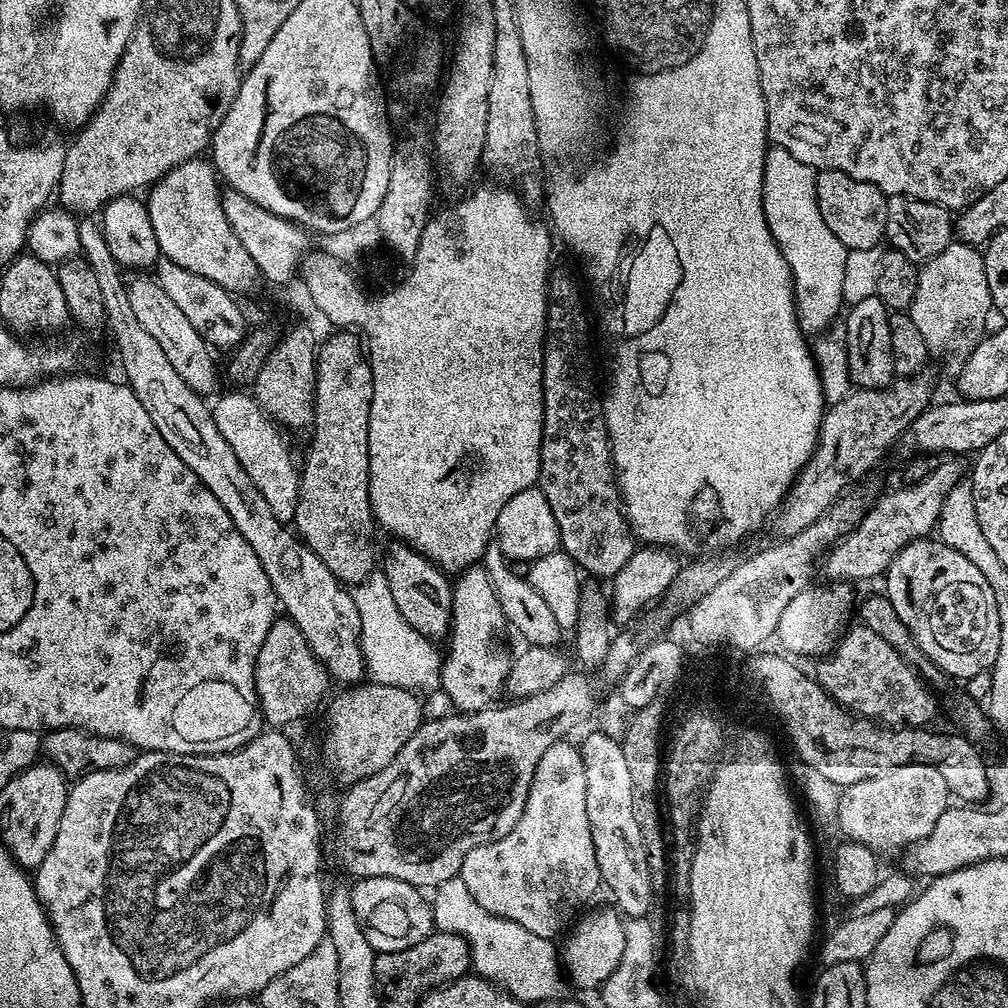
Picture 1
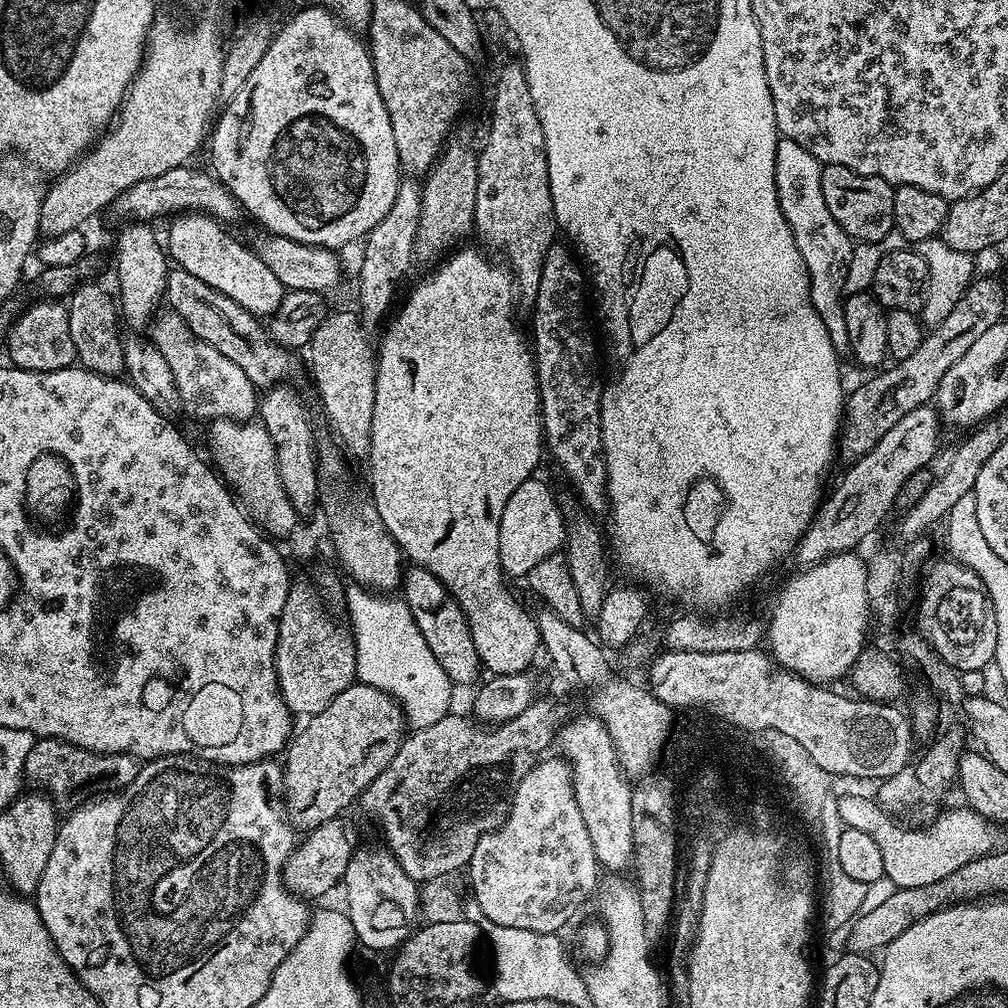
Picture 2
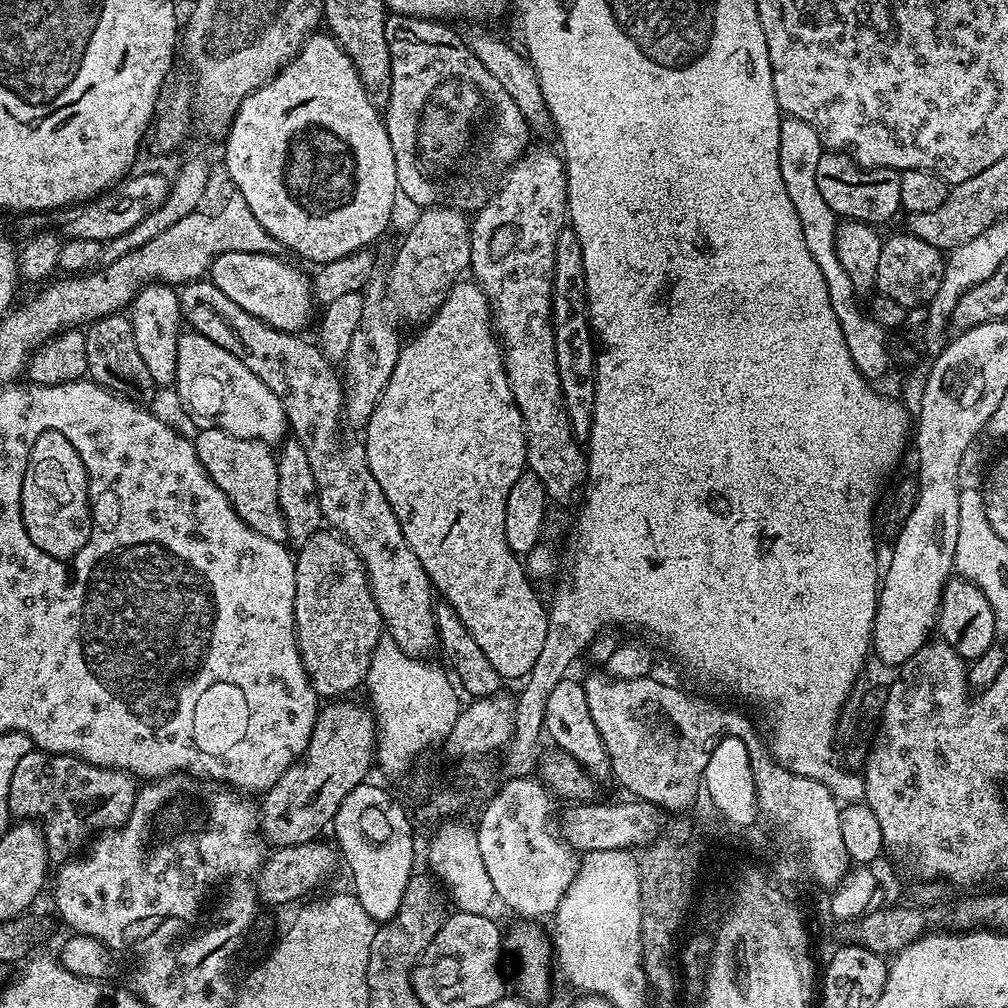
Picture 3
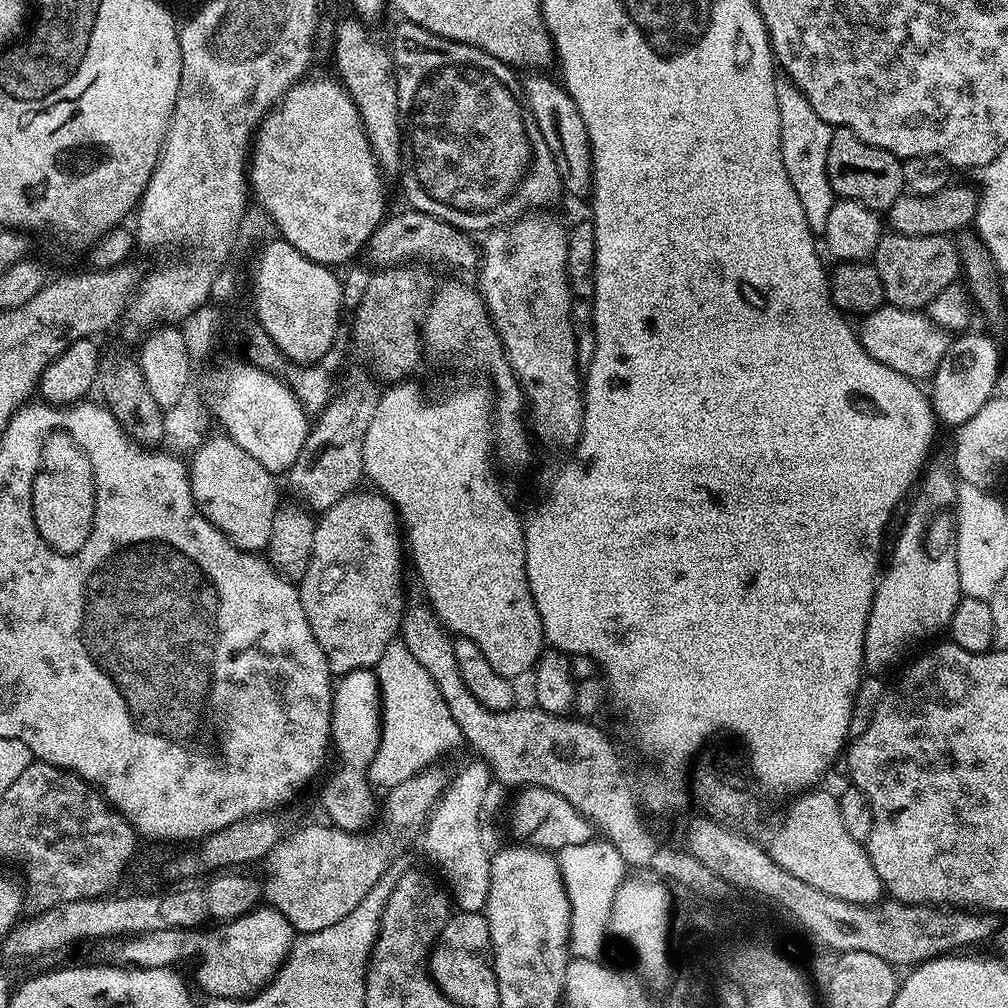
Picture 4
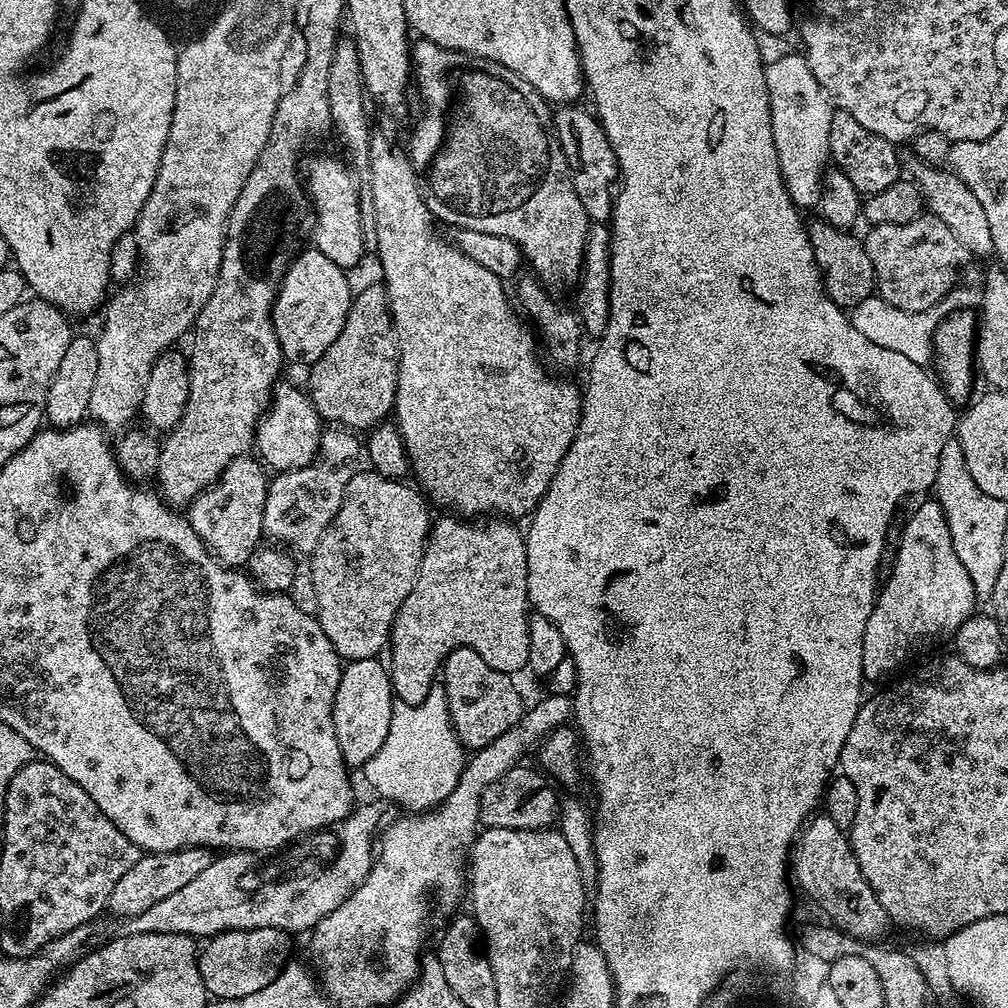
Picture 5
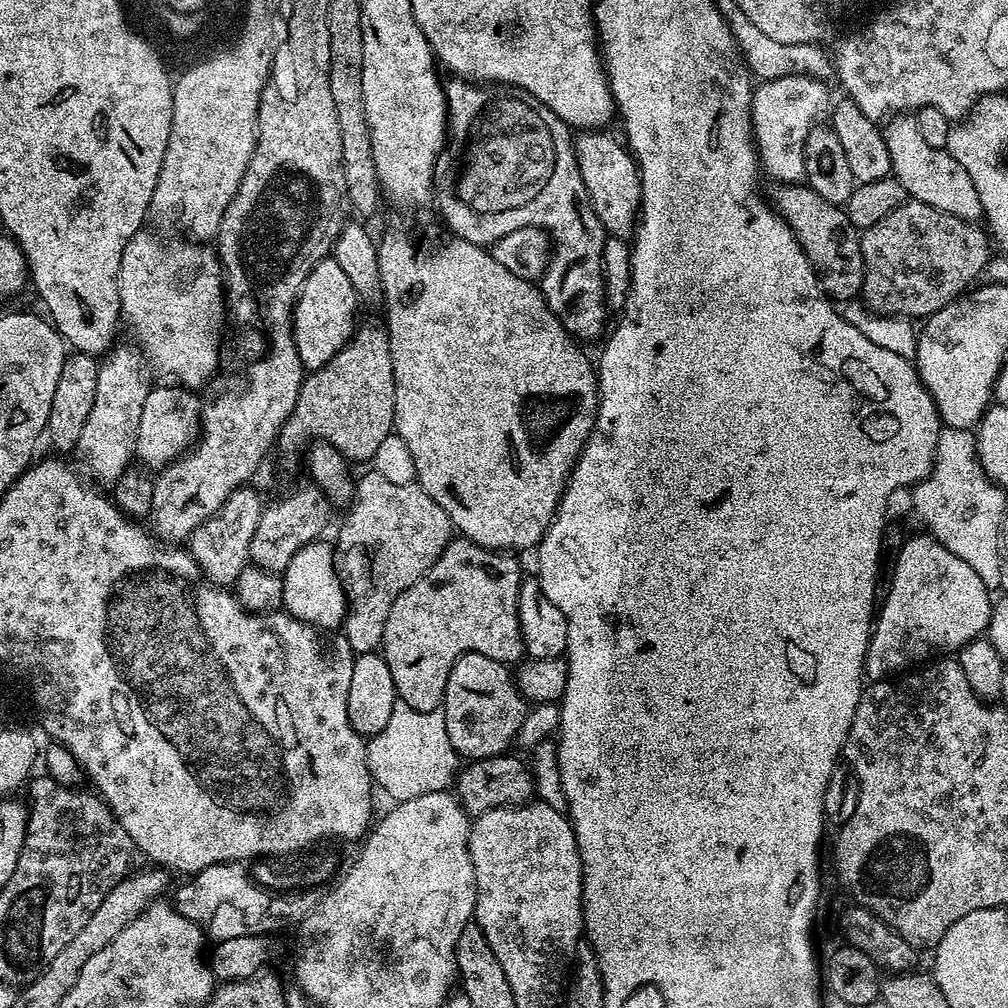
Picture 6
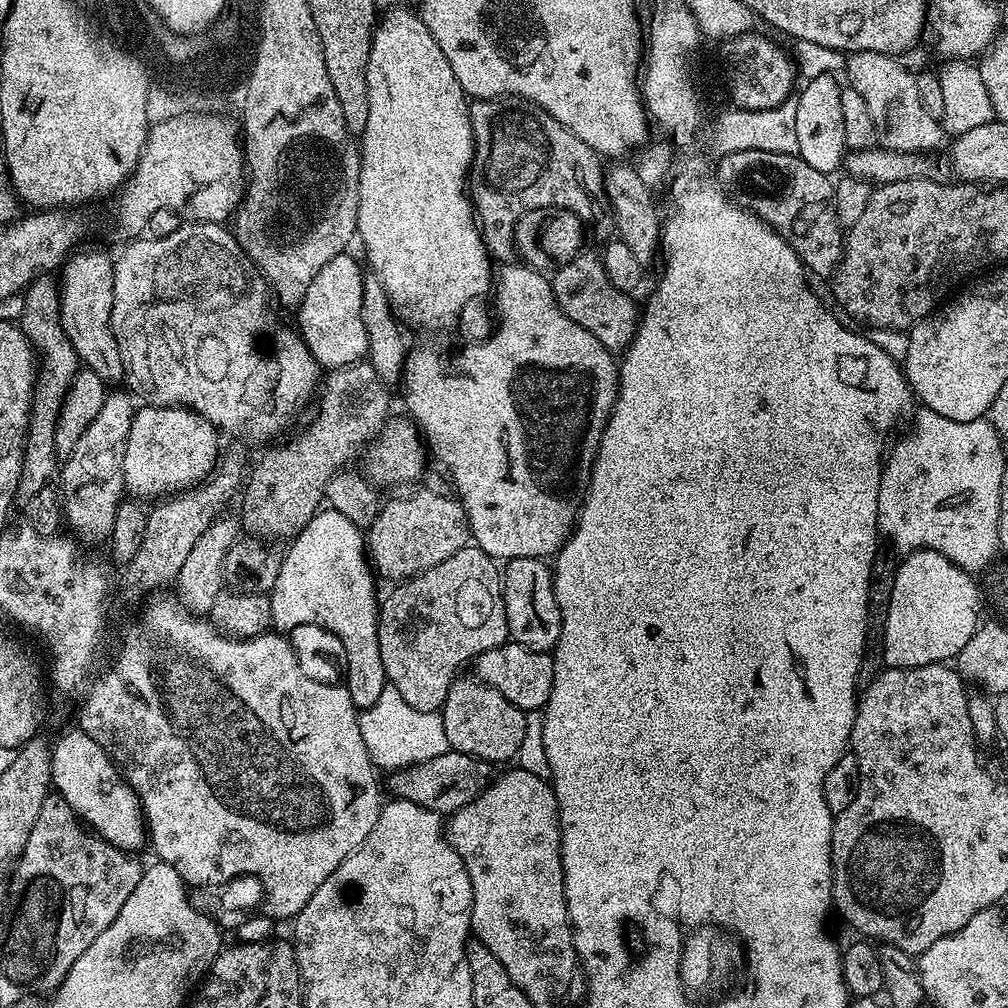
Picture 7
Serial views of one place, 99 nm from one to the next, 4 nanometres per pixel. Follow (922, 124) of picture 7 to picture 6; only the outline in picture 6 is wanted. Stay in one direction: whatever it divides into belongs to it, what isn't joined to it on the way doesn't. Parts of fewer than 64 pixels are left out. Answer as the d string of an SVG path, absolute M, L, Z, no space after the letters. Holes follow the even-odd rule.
M893 115L883 125L882 131L886 150L890 152L892 176L911 199L921 200L926 206L934 206L934 210L948 212L963 220L976 222L983 217L982 202L978 198L978 190L974 190L974 182L970 182L970 174L966 174L964 167L947 150L930 146L930 142L922 138L911 115Z

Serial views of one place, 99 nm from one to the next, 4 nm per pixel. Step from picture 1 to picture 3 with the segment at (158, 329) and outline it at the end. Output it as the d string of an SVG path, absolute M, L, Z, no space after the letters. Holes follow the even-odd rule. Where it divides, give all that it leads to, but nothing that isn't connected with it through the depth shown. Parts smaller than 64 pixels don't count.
M181 331L174 391L197 429L217 428L239 440L261 440L269 446L279 445L289 431L284 407L274 390L201 332Z

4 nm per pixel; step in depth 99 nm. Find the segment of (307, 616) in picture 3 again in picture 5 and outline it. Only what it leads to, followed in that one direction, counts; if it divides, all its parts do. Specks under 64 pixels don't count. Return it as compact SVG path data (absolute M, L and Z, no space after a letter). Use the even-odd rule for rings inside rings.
M357 470L350 478L344 487L338 514L334 514L330 526L320 535L311 553L312 592L316 595L314 615L344 662L371 660L385 651L394 618L420 573L424 547L434 523L434 516L428 513L429 501L411 483L400 484L404 482L382 476L375 470L367 471Z

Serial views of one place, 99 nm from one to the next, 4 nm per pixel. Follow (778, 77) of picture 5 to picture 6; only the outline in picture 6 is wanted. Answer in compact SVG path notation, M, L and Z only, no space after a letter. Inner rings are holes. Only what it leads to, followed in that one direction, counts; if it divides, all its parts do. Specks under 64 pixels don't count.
M787 76L765 80L755 89L752 97L752 134L756 142L758 159L763 171L773 176L773 181L794 184L805 179L804 175L804 143L812 133L816 120L820 115L825 115L829 107L829 85L822 80L815 80L809 76Z

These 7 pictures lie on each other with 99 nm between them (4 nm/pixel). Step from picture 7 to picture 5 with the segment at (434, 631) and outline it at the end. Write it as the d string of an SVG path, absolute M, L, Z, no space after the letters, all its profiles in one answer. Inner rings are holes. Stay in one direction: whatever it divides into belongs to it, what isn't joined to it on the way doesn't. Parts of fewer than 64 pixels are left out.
M444 514L444 517L437 519L432 525L432 530L428 534L428 541L424 547L424 557L422 558L422 566L418 578L414 582L414 586L410 590L410 594L402 602L402 606L398 610L398 614L392 623L392 635L390 643L386 648L386 667L388 676L392 680L392 695L401 704L421 704L421 702L432 693L434 685L438 680L438 673L443 669L444 659L456 648L469 648L478 654L482 654L482 658L486 658L486 662L490 666L494 666L494 670L499 672L507 672L516 674L516 671L527 669L528 655L530 654L530 630L528 629L528 617L530 615L530 601L528 599L528 559L526 558L526 539L525 533L515 528L515 523L509 522L504 518L492 518L487 521L488 524L483 528L480 522L465 522L463 519L457 518L452 514Z

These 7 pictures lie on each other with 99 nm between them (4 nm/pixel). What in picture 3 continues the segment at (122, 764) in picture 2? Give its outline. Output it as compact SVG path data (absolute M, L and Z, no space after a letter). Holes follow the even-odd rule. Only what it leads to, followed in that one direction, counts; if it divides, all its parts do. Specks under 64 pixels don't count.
M33 750L26 754L26 758L18 761L14 778L10 778L8 811L17 821L39 824L40 831L44 833L49 857L53 861L63 862L77 851L75 848L80 844L80 836L91 837L93 834L122 827L126 818L130 818L130 810L134 810L137 791L138 784L132 773L123 772L120 768L87 764L78 756L67 756L61 752Z

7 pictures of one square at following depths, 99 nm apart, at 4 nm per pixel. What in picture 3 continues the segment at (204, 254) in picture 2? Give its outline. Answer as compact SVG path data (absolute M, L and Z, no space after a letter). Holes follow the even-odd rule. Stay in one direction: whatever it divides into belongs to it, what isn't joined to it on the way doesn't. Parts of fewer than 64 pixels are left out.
M227 252L212 264L210 279L222 294L226 294L226 298L230 298L230 302L238 302L246 314L254 314L254 318L272 328L300 334L312 320L312 280L280 259L279 255Z

